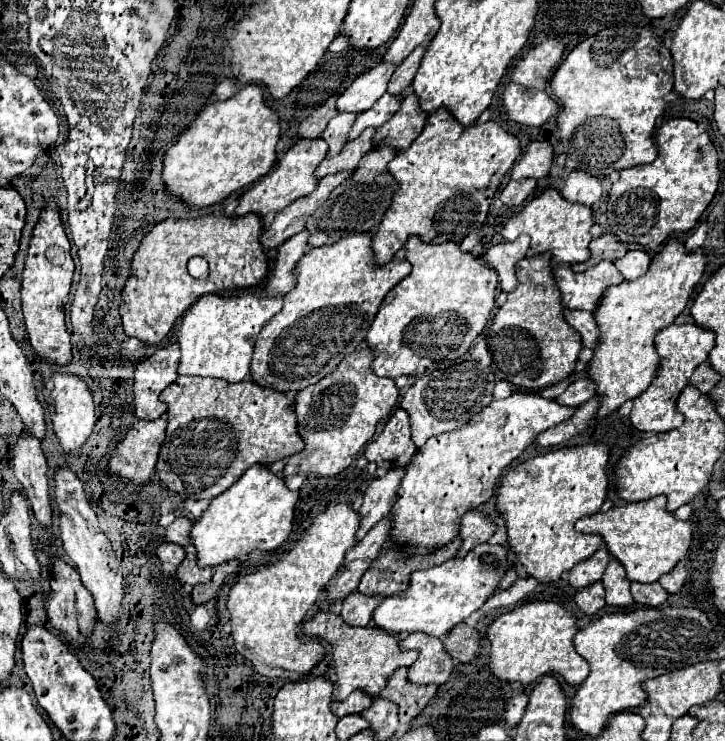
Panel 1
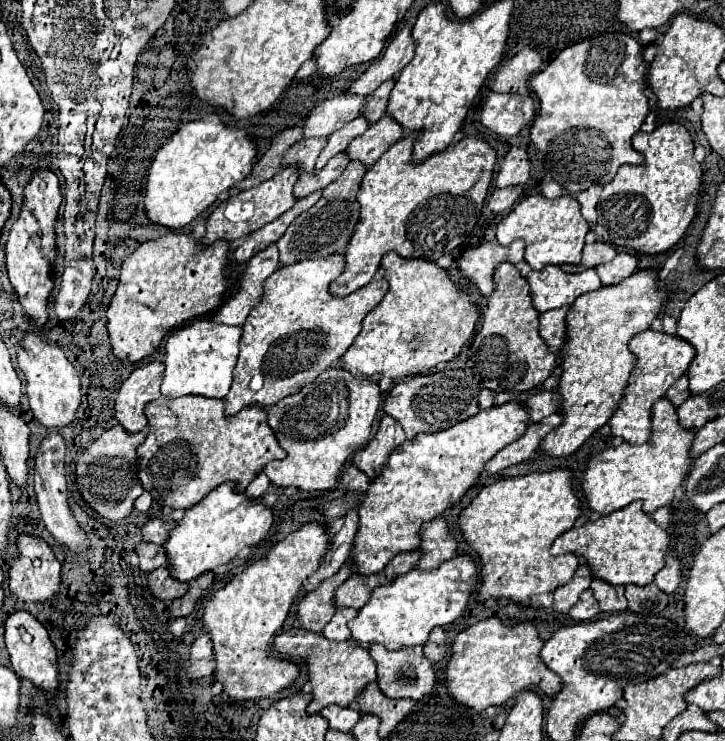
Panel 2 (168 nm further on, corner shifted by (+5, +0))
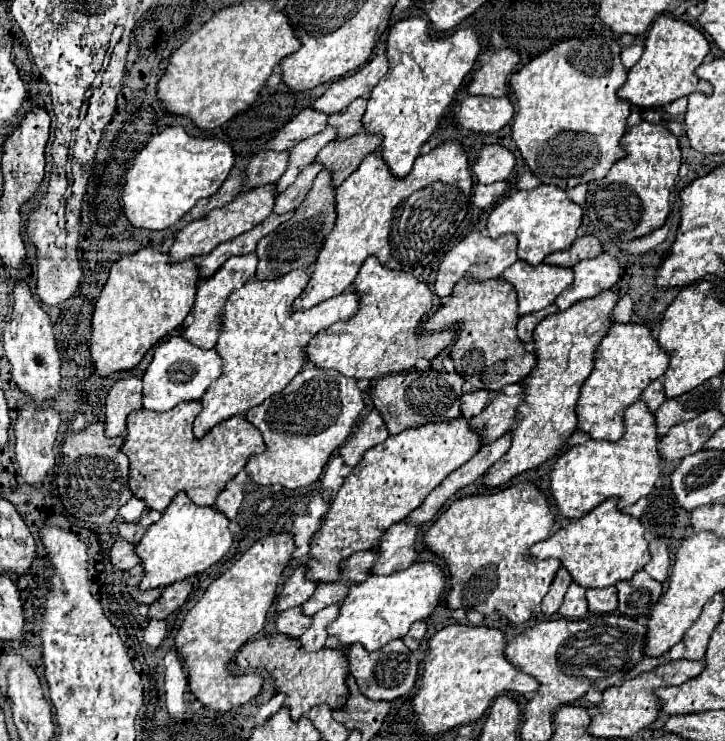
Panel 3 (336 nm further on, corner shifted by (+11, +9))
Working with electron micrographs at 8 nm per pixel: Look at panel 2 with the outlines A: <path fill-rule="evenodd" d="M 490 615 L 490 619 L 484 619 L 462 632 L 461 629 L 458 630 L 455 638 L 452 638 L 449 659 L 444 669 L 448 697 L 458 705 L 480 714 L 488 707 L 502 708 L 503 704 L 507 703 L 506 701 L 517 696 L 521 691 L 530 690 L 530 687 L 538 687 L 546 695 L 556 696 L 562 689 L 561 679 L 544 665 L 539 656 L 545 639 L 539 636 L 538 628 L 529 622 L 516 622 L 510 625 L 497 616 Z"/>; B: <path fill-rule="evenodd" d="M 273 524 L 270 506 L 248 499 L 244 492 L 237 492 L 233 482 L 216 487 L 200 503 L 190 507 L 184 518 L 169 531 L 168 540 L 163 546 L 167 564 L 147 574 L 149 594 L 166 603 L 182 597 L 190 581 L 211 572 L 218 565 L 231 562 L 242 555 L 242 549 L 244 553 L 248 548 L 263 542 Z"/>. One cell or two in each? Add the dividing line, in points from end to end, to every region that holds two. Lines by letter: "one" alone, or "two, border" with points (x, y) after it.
A: one
B: two, border (165, 565), (168, 567), (172, 578), (188, 584)

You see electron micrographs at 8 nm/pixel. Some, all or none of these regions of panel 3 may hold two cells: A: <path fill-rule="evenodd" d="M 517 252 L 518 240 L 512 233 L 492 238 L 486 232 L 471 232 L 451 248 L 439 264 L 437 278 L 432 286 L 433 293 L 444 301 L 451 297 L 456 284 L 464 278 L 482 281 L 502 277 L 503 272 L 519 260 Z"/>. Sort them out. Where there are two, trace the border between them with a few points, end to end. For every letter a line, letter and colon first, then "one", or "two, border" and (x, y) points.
A: one

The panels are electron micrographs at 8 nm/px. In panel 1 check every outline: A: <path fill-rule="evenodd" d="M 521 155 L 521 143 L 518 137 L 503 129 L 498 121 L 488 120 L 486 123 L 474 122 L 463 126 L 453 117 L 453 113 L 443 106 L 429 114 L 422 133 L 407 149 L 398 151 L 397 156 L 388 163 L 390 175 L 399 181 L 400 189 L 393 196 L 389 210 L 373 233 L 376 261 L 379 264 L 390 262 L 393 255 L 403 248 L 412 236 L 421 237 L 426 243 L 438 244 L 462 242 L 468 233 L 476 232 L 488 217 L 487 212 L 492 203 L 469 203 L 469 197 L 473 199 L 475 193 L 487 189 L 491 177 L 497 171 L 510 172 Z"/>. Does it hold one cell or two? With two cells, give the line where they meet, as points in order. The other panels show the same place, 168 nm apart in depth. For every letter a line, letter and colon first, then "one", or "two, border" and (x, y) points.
A: one

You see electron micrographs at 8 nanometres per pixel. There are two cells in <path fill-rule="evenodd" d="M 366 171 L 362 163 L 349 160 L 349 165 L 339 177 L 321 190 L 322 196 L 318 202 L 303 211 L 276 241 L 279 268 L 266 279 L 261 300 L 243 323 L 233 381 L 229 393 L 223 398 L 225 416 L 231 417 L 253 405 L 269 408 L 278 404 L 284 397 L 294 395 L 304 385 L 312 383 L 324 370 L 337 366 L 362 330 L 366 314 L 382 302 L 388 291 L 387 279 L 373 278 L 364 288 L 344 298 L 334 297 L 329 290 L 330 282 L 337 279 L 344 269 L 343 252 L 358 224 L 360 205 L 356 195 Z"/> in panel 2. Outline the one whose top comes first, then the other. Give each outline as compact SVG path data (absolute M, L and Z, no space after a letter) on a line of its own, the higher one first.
M349 160L349 165L346 165L339 177L321 190L322 196L318 202L303 211L288 226L275 244L279 252L279 267L293 265L303 260L323 259L329 255L343 254L360 217L360 205L356 195L366 171L367 168L362 163Z
M343 254L303 260L293 265L279 267L266 279L261 300L250 311L242 326L233 381L229 393L223 398L225 416L231 417L253 405L269 408L278 404L284 397L294 395L304 388L304 385L312 383L324 370L341 362L344 353L352 346L362 330L366 314L382 302L388 291L387 279L373 278L364 288L353 291L347 297L334 297L330 293L329 285L342 273L343 261Z

